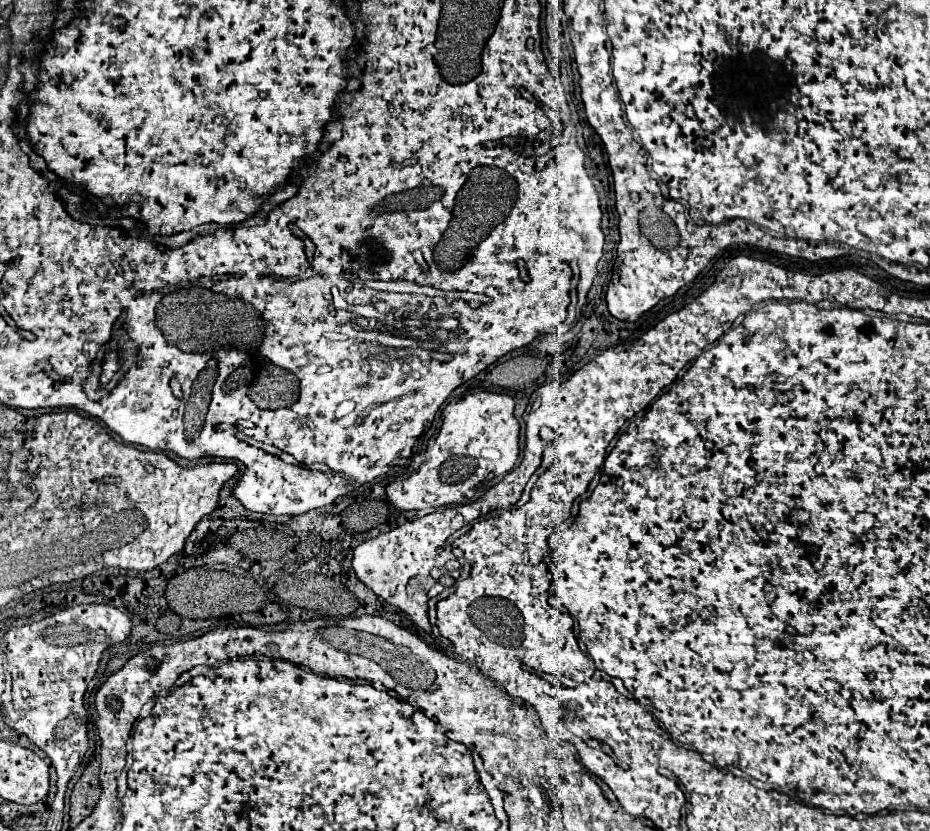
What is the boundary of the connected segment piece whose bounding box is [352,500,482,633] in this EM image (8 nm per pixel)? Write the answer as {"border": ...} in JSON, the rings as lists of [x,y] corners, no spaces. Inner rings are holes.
{"border":[[[478,500],[464,506],[440,508],[434,514],[426,514],[418,520],[406,522],[386,534],[380,534],[356,546],[352,552],[352,570],[356,572],[356,578],[362,584],[366,584],[376,596],[406,612],[415,626],[430,633],[432,626],[428,618],[428,598],[430,598],[428,592],[442,574],[448,574],[448,570],[444,570],[444,564],[436,564],[438,548],[446,542],[448,536],[452,536],[456,530],[476,520],[480,514],[482,514],[482,502]],[[410,578],[430,578],[430,580],[422,580],[421,583],[416,583],[417,588],[410,588],[406,584],[410,582]]]}

